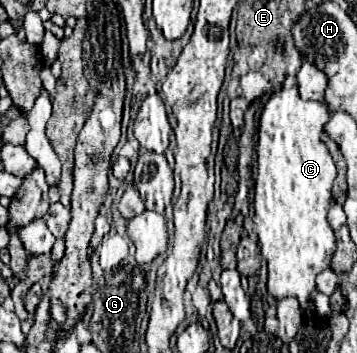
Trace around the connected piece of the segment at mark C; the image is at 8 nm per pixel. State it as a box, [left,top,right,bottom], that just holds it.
[253,84,335,308]

